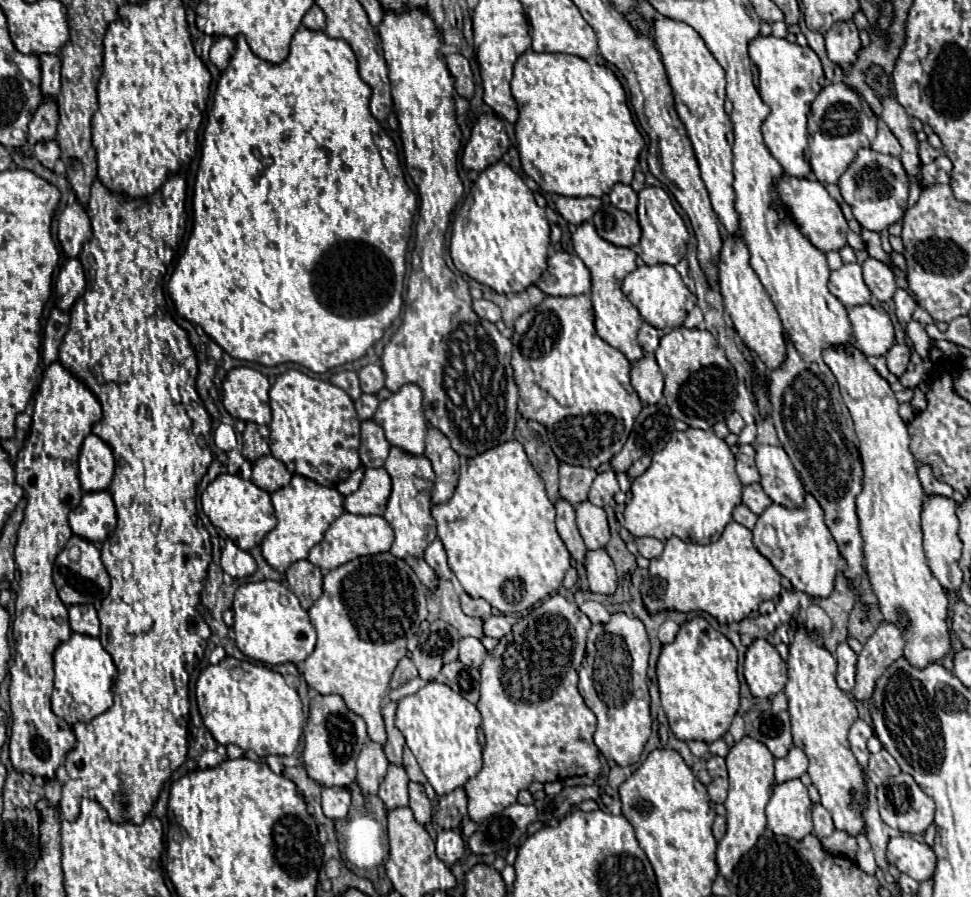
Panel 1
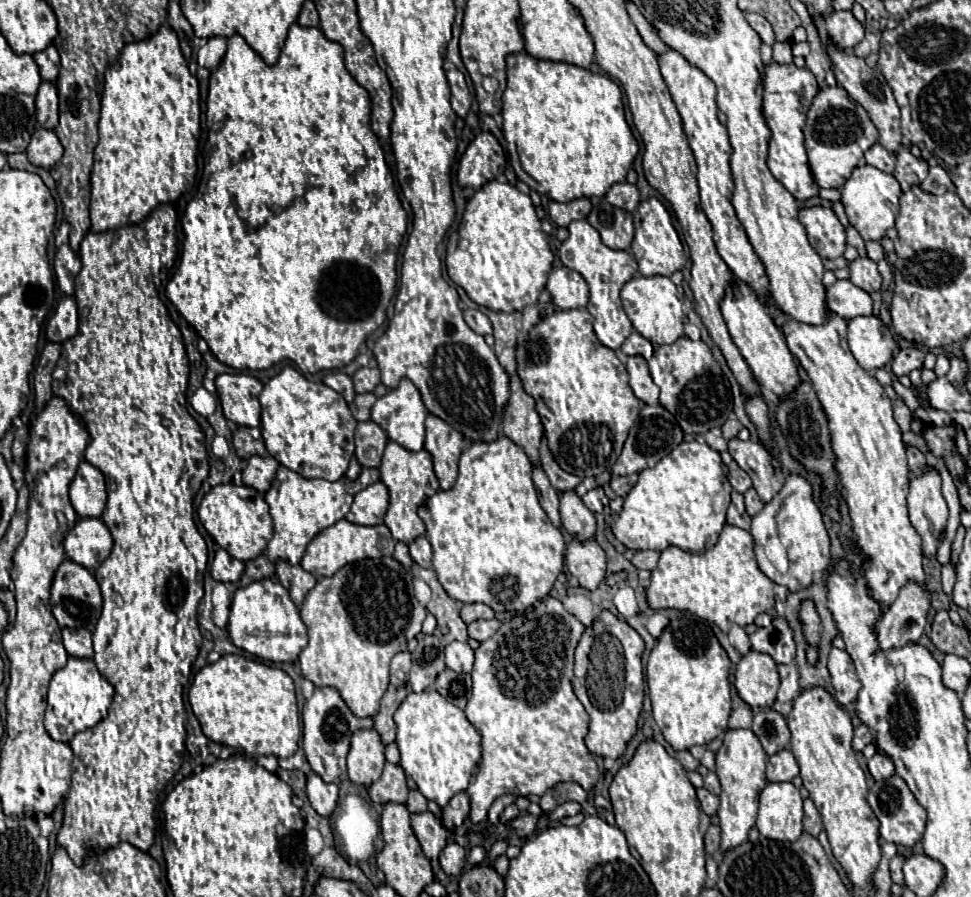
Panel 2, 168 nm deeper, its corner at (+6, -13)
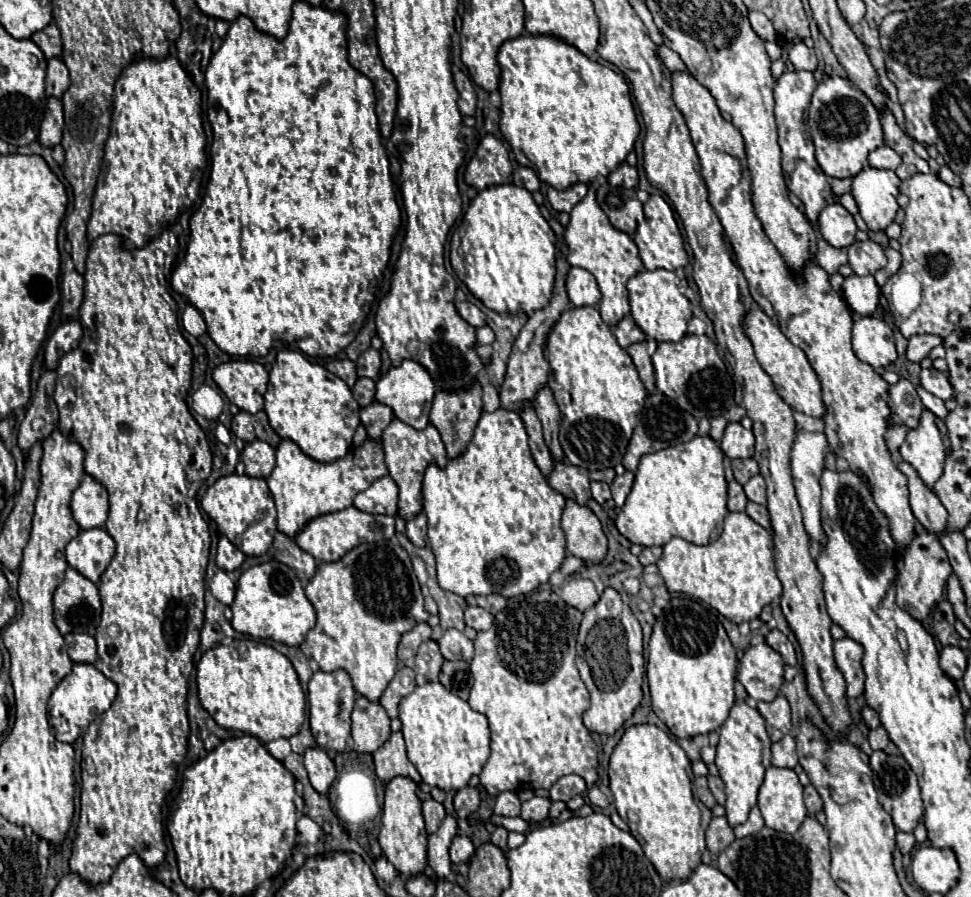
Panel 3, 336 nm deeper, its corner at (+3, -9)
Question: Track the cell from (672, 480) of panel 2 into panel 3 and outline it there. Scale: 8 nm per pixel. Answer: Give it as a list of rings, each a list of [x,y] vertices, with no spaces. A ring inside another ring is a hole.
[[[695,435],[687,443],[641,457],[633,489],[617,515],[615,525],[623,537],[641,547],[665,545],[671,537],[707,545],[721,535],[727,513],[727,481],[719,443],[709,435]]]

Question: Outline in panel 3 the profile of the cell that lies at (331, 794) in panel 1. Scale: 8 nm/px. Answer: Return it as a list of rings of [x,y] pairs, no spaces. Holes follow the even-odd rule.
[[[309,747],[303,753],[303,763],[305,763],[305,769],[309,773],[311,785],[319,793],[327,795],[331,783],[337,777],[335,765],[333,765],[333,759],[329,757],[329,753],[325,749],[321,749],[321,747]]]

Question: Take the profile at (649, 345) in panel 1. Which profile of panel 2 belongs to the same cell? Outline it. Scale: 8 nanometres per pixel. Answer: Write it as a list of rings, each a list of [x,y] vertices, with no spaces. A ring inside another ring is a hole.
[[[632,331],[630,337],[624,341],[624,345],[620,347],[620,351],[624,355],[642,355],[646,361],[651,359],[654,353],[654,347],[648,339],[644,339],[638,331]]]

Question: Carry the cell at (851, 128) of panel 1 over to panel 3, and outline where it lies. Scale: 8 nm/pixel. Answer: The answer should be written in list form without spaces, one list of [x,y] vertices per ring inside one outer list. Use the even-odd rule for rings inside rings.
[[[829,77],[813,91],[809,107],[809,133],[815,143],[815,157],[829,177],[855,177],[867,163],[869,147],[883,145],[881,113],[869,97],[845,77]]]

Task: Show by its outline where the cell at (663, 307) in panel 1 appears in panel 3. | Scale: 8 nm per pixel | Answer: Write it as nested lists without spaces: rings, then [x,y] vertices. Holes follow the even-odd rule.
[[[667,269],[655,271],[641,271],[627,283],[629,301],[631,301],[631,315],[637,327],[653,337],[655,341],[671,341],[677,343],[687,335],[687,321],[691,319],[689,299],[679,291],[679,277]]]

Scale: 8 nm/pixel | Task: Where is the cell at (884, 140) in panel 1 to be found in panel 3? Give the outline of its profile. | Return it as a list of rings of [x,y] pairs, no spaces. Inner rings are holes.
[[[887,145],[875,149],[873,153],[869,153],[869,165],[875,169],[891,169],[895,171],[901,165],[901,157]]]

